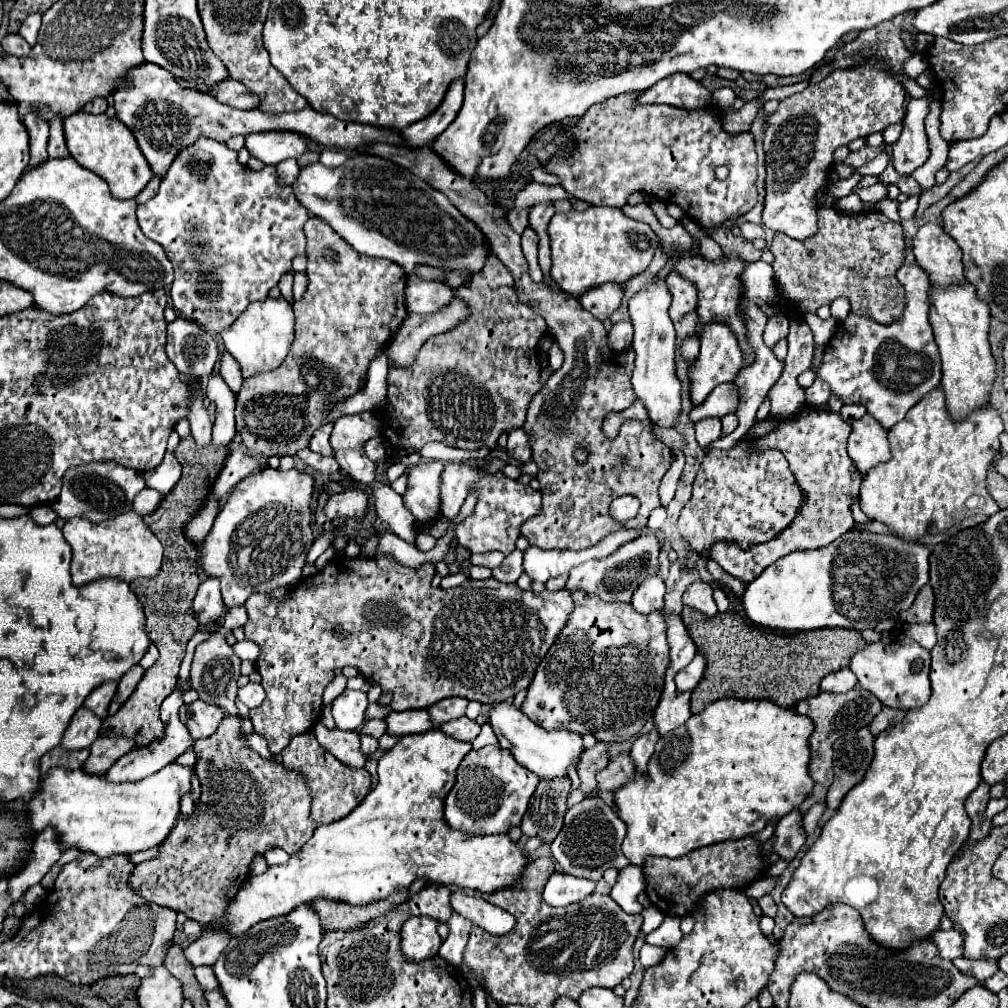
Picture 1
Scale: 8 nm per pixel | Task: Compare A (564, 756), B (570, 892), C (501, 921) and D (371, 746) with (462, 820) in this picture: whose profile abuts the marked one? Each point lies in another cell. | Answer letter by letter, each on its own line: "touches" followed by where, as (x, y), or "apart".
A: touches (518, 762)
B: apart
C: apart
D: apart

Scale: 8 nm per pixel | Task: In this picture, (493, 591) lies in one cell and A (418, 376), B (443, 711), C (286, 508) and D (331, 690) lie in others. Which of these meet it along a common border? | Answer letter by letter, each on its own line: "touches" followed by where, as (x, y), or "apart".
A: apart
B: touches (446, 697)
C: touches (255, 592)
D: touches (324, 689)

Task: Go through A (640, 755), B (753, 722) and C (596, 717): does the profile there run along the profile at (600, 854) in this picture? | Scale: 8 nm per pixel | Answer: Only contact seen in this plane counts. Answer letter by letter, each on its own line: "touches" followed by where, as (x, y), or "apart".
A: apart
B: touches (624, 835)
C: apart

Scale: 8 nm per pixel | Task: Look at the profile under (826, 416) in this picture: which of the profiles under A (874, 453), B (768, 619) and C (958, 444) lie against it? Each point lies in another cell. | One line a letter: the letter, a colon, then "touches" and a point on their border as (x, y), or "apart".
A: touches (850, 456)
B: touches (800, 550)
C: touches (859, 487)

